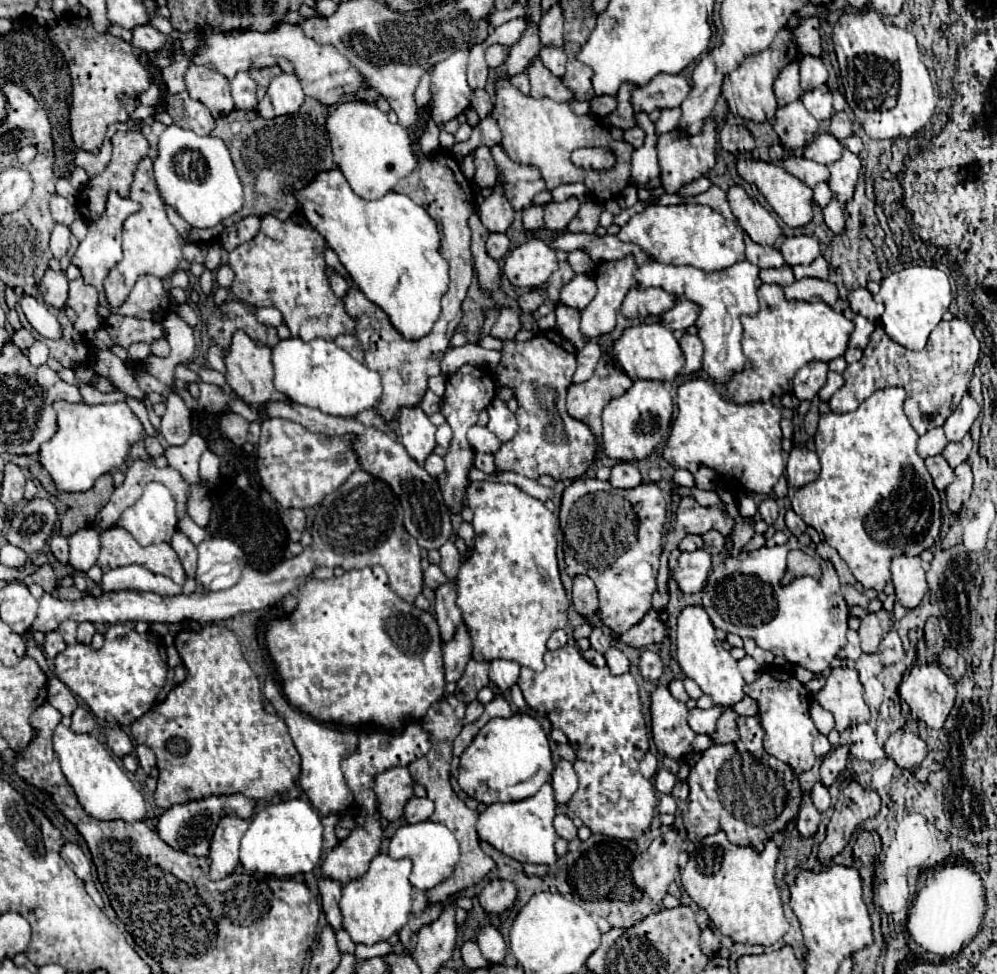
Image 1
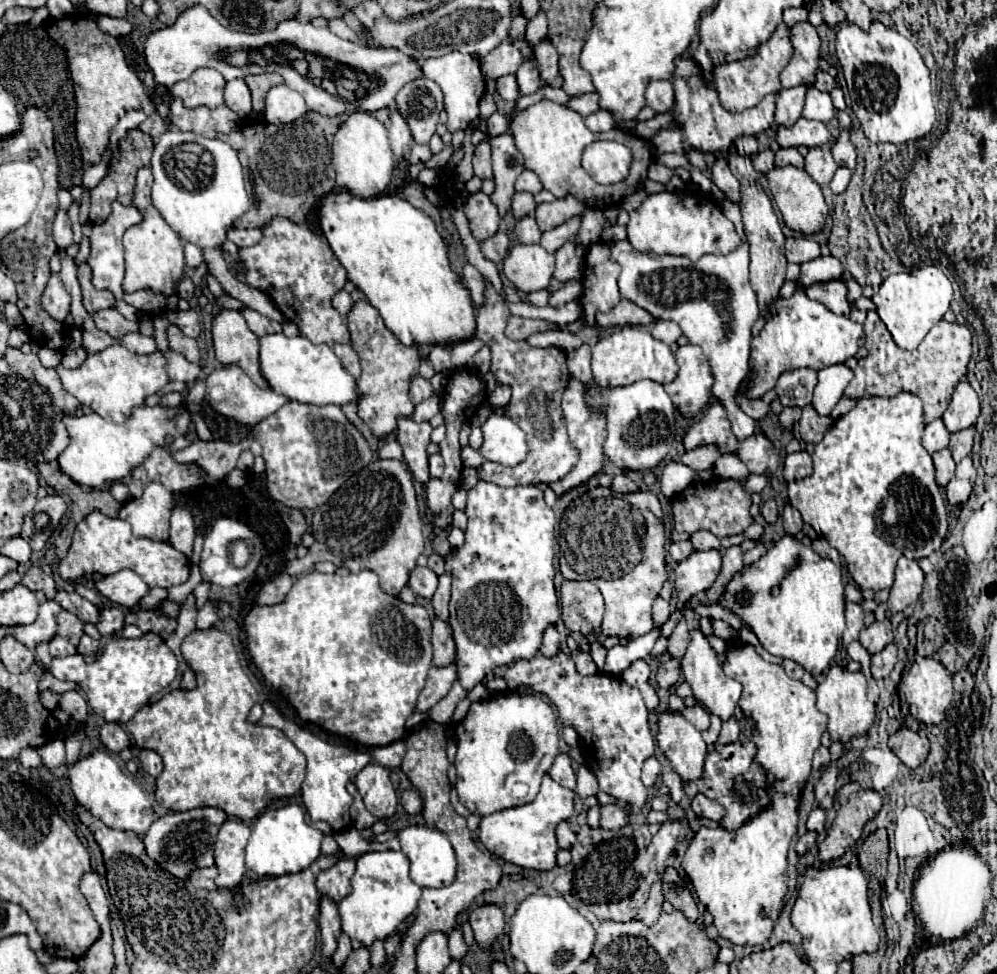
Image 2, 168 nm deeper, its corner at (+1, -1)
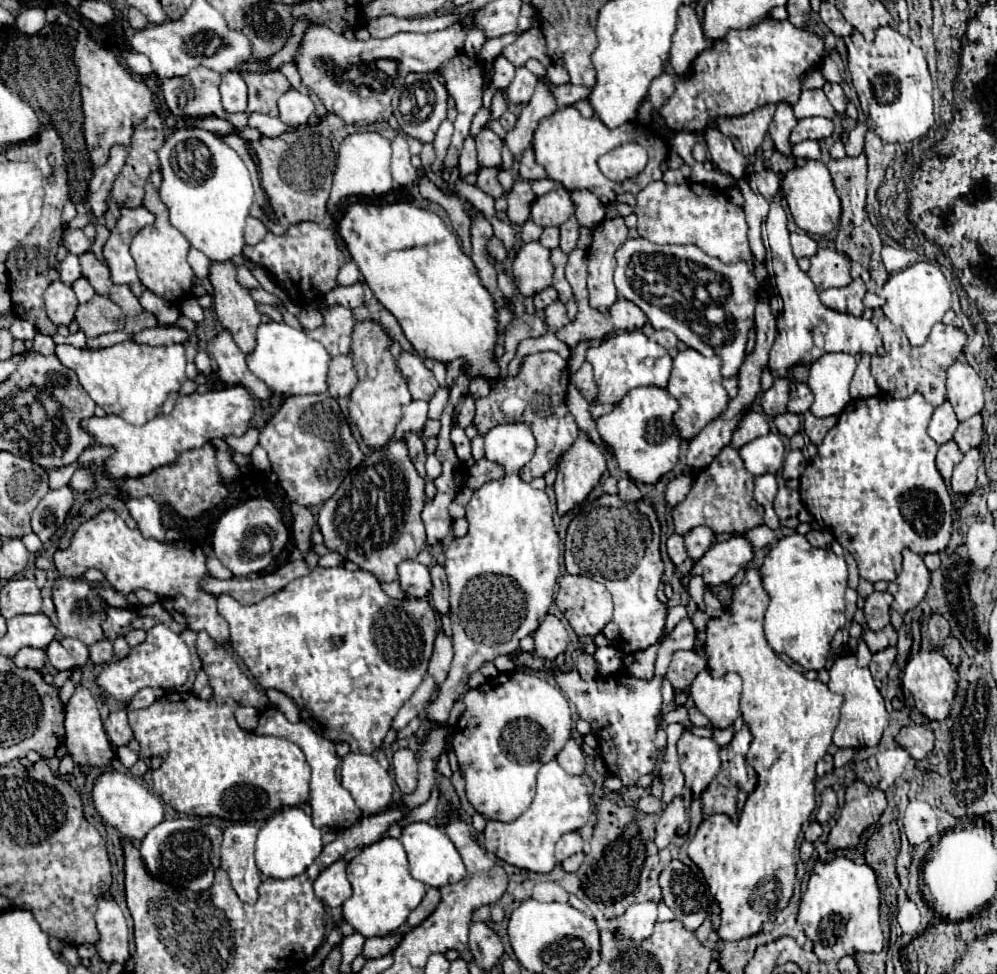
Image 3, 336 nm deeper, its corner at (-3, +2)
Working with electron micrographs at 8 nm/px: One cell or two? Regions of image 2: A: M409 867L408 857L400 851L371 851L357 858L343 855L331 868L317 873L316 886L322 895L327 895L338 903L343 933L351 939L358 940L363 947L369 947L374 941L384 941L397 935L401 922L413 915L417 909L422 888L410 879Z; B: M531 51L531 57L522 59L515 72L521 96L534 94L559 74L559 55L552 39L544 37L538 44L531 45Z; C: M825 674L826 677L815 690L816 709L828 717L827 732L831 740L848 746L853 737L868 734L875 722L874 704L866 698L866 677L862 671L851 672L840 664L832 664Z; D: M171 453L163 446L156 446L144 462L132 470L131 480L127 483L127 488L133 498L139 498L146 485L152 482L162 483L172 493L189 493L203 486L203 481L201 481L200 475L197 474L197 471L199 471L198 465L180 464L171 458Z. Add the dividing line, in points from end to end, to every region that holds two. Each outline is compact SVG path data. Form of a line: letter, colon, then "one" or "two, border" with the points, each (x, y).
A: two, border (357, 858), (355, 870), (350, 880), (351, 889), (338, 903)
B: two, border (532, 55), (535, 57), (539, 74), (547, 84)
C: one
D: one

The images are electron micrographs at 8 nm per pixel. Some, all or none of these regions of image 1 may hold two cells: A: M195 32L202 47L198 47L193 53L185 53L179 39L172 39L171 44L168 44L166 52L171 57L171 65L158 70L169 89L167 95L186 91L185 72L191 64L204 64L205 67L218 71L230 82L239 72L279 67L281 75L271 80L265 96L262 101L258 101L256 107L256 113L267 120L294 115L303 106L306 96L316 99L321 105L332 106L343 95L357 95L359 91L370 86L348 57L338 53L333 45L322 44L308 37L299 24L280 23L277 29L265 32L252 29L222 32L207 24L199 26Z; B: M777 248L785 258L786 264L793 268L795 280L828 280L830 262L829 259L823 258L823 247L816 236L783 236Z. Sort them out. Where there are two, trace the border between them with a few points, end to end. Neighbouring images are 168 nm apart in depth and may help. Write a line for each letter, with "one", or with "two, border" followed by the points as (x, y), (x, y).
A: two, border (282, 73), (291, 73), (301, 85), (302, 91), (306, 95)
B: two, border (821, 254), (808, 264), (795, 264), (792, 267)

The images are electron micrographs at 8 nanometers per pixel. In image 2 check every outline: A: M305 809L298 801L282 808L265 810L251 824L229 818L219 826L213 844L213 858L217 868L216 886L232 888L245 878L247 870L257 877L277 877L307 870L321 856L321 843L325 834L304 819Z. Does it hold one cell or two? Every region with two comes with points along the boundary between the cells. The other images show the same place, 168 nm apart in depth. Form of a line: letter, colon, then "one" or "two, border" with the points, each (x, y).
A: two, border (250, 824), (250, 835), (244, 846), (244, 865), (247, 869)

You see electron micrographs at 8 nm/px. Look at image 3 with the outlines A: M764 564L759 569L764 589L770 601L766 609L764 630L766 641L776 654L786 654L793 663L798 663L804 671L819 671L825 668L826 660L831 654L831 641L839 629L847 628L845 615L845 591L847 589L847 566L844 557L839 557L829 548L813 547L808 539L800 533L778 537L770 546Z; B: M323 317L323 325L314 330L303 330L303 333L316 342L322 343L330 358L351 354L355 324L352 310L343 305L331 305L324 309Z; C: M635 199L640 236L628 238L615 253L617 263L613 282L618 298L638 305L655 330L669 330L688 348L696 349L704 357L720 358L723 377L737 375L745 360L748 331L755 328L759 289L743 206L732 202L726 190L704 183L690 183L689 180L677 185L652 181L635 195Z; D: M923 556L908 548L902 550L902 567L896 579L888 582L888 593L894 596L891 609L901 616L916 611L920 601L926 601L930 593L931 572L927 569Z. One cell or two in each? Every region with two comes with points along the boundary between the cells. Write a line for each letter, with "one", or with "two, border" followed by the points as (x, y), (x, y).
A: one
B: one
C: two, border (639, 237), (659, 244), (695, 244), (723, 262), (743, 260), (753, 272)
D: one

